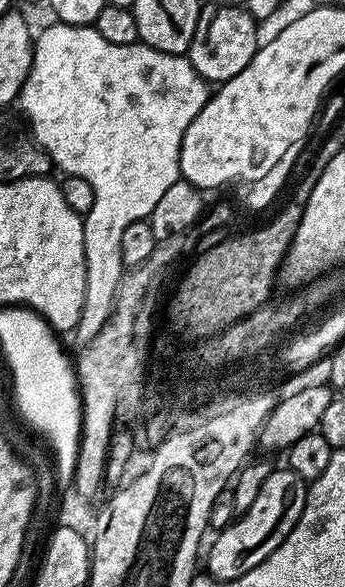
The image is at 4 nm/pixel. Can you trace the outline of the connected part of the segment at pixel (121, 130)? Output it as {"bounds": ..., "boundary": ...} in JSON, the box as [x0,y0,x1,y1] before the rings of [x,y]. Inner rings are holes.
{"bounds":[18,22,209,345],"boundary":[[[52,22],[49,28],[42,29],[35,37],[30,74],[20,91],[18,108],[21,108],[28,115],[26,124],[30,129],[30,135],[43,148],[44,153],[50,157],[53,165],[57,169],[61,168],[61,173],[64,176],[86,178],[86,182],[90,182],[90,186],[94,186],[94,194],[96,195],[94,206],[89,210],[87,216],[83,217],[83,252],[86,254],[86,294],[82,302],[80,321],[74,329],[74,336],[80,339],[79,343],[81,345],[89,344],[96,337],[98,330],[102,330],[102,326],[106,324],[112,313],[112,308],[116,305],[116,291],[126,271],[122,262],[122,230],[126,230],[126,226],[130,226],[130,222],[147,220],[151,216],[154,206],[158,206],[158,201],[162,199],[162,194],[166,194],[166,190],[170,190],[170,186],[174,186],[174,182],[181,179],[180,151],[182,150],[182,138],[186,134],[190,122],[194,122],[194,118],[198,118],[202,106],[206,106],[209,95],[209,81],[203,80],[198,74],[198,70],[194,70],[194,66],[188,60],[187,55],[175,56],[174,54],[166,54],[162,50],[154,50],[150,45],[139,42],[127,44],[126,46],[114,46],[110,42],[106,42],[106,38],[102,38],[102,34],[98,34],[98,30],[94,26],[85,26],[83,24]]]}

